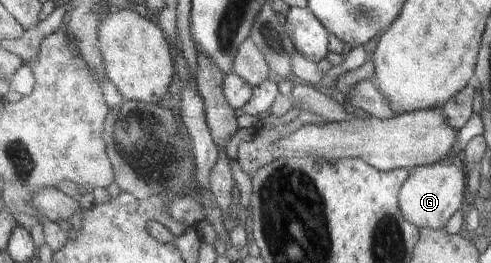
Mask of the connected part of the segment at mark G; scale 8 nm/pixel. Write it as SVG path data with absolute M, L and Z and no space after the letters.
M439 161L428 166L419 166L411 171L405 183L398 193L398 208L402 216L413 223L417 229L429 228L441 230L447 223L447 219L459 209L461 199L466 194L466 179L460 170L451 165L449 161Z

